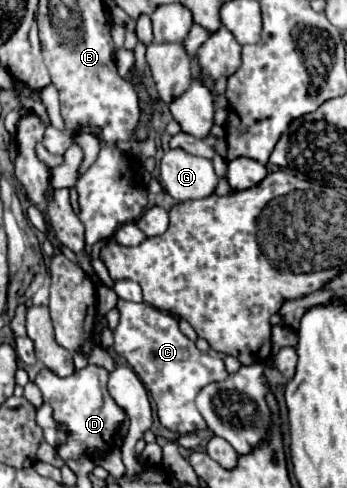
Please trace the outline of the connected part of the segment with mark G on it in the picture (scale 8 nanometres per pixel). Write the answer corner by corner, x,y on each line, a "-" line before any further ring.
168,150
160,162
160,184
172,198
184,202
212,194
218,176
212,160
192,156
184,150

